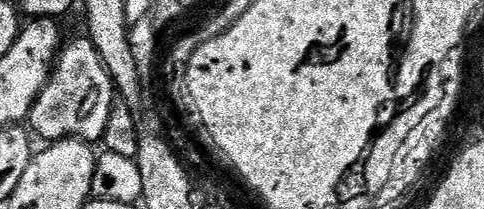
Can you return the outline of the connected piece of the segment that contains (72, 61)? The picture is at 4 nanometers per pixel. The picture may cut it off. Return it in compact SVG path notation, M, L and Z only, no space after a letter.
M82 38L70 44L71 41L60 51L51 77L31 107L29 128L43 142L68 138L99 142L105 134L105 126L109 126L109 114L117 102L116 88L91 40Z

